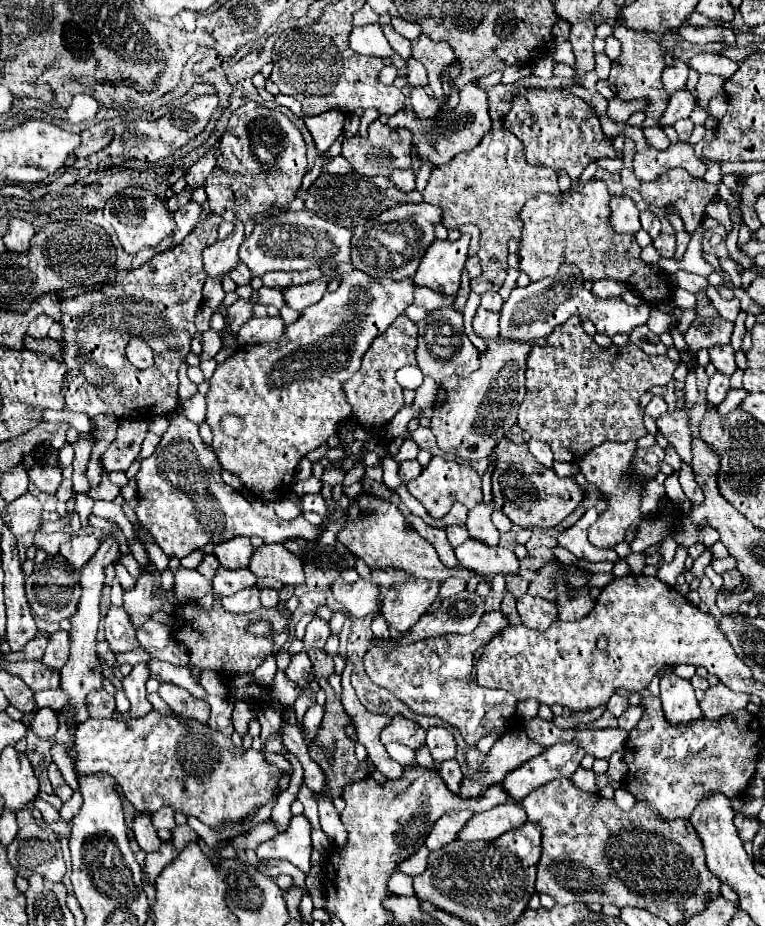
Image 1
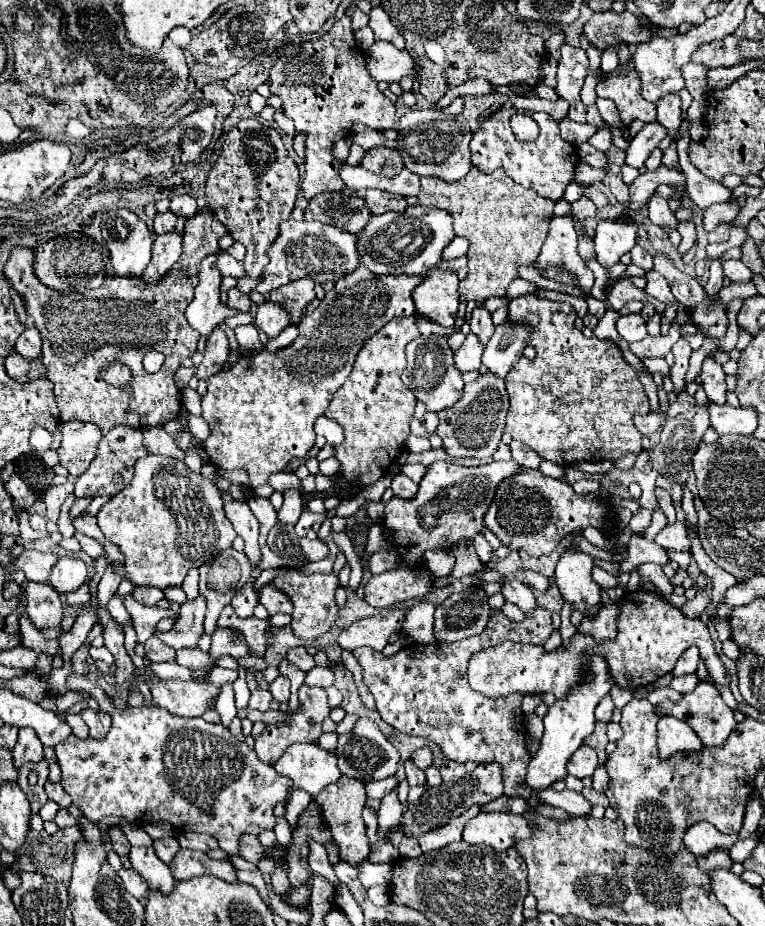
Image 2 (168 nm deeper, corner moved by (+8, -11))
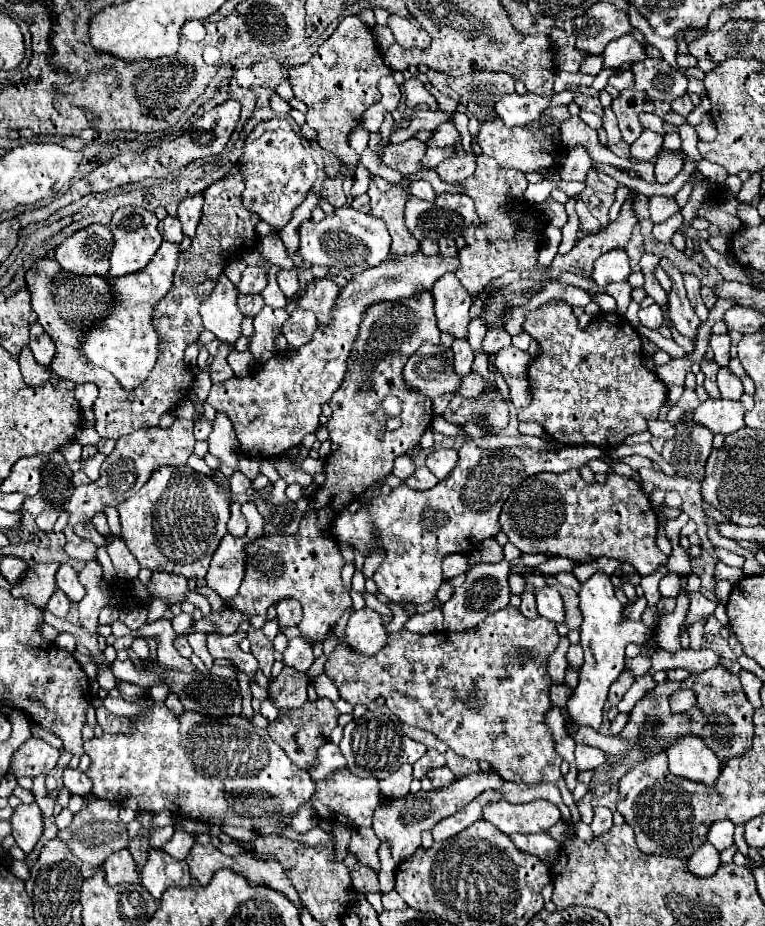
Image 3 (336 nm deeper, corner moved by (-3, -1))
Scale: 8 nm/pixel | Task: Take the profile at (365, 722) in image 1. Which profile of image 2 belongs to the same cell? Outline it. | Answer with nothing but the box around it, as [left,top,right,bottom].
[378,788,402,836]

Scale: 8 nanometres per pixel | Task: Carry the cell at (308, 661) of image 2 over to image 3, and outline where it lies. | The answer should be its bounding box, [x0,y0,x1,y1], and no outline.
[281,638,315,672]

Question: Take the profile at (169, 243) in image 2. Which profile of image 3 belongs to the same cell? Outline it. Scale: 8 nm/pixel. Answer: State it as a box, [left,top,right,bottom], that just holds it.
[77,242,179,390]

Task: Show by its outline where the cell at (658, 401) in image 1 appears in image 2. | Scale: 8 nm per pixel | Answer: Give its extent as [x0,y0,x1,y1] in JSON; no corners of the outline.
[634,412,662,438]

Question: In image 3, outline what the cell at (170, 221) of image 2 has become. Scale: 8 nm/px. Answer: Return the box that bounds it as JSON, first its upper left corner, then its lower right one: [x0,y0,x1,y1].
[159,216,183,244]

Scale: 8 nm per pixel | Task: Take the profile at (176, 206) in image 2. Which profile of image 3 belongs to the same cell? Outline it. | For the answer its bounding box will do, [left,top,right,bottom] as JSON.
[179,196,203,238]

